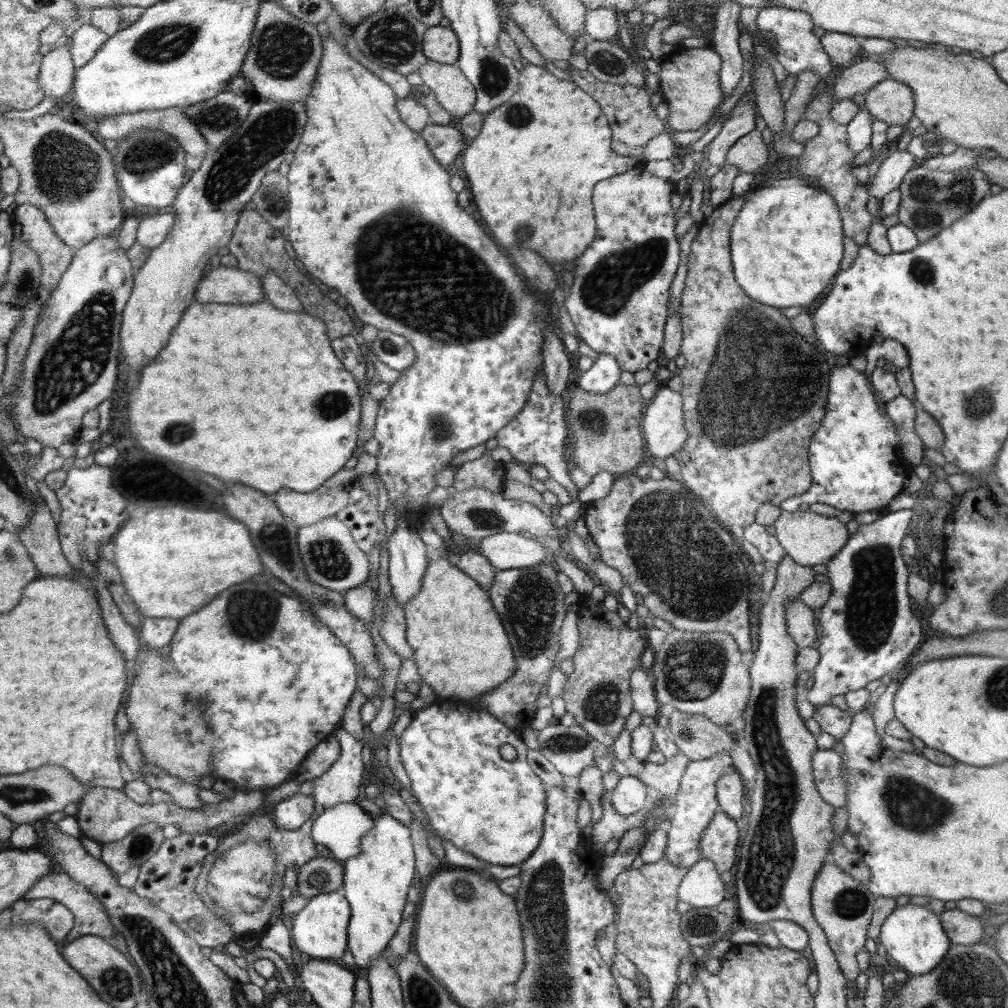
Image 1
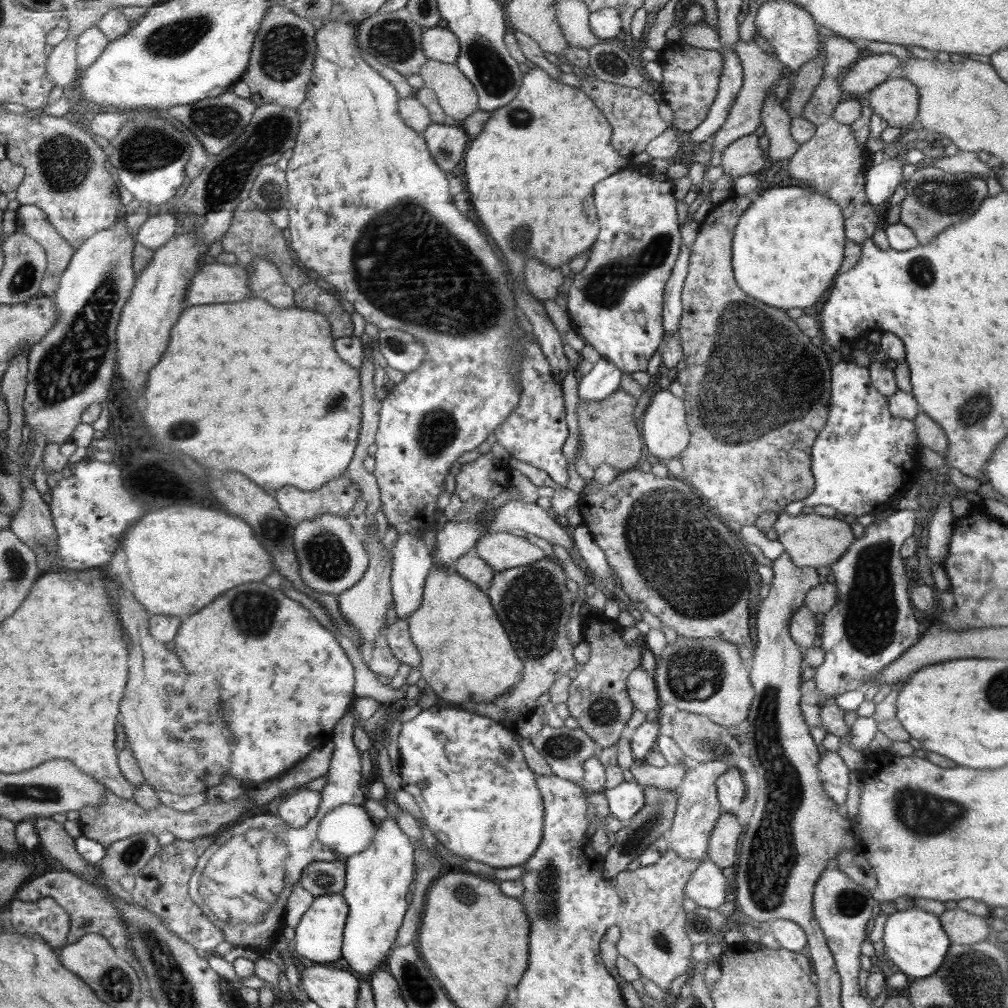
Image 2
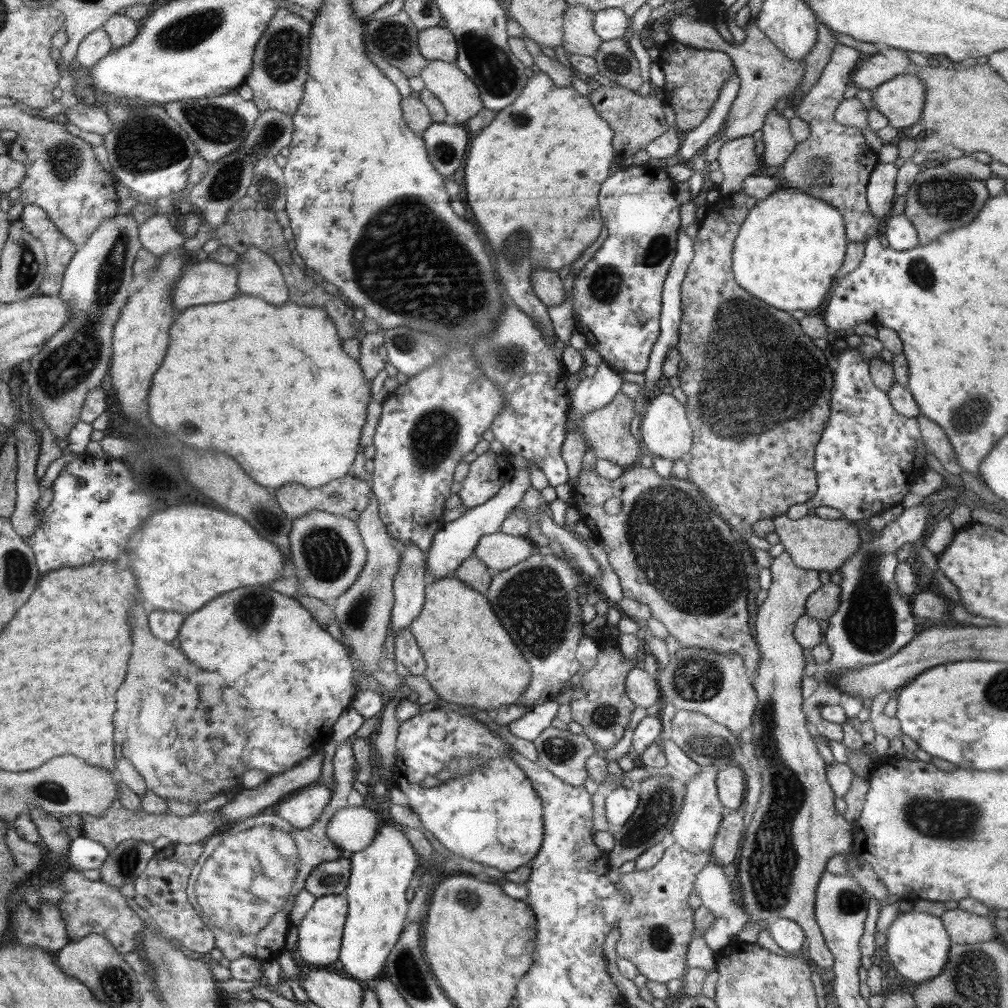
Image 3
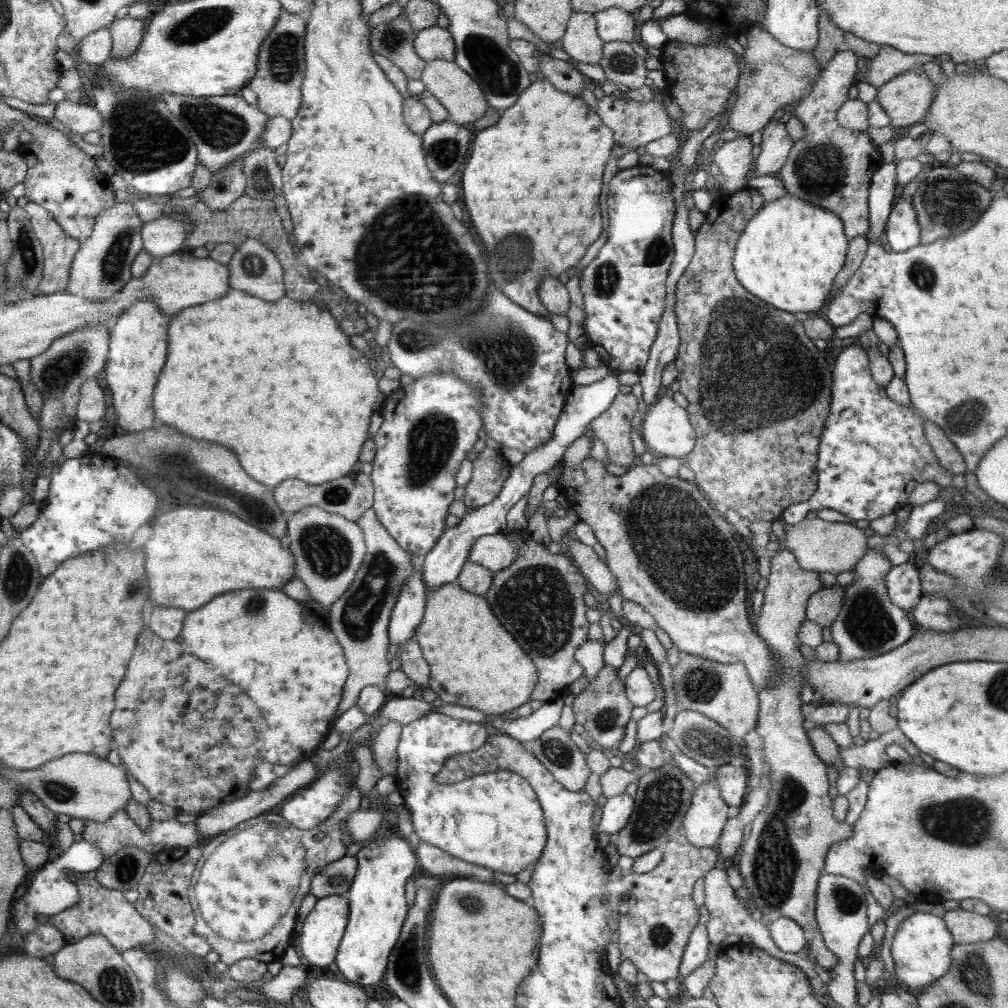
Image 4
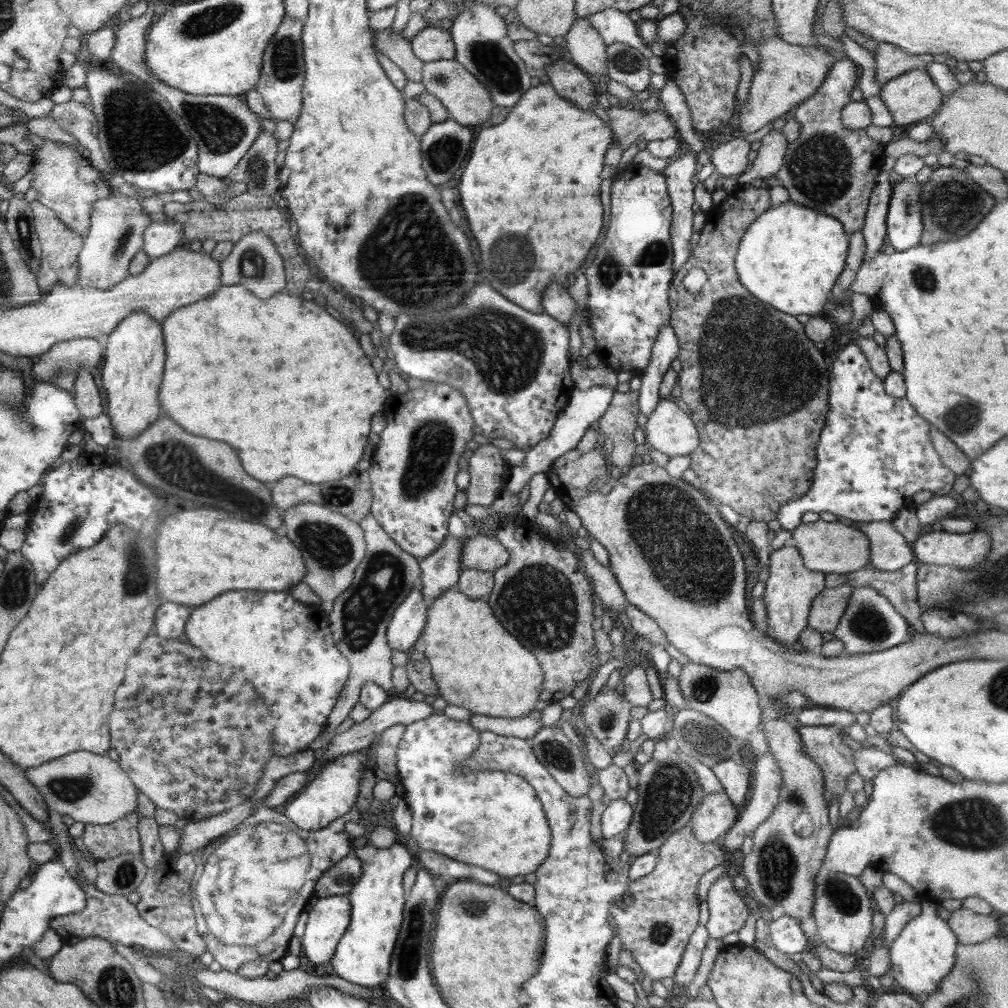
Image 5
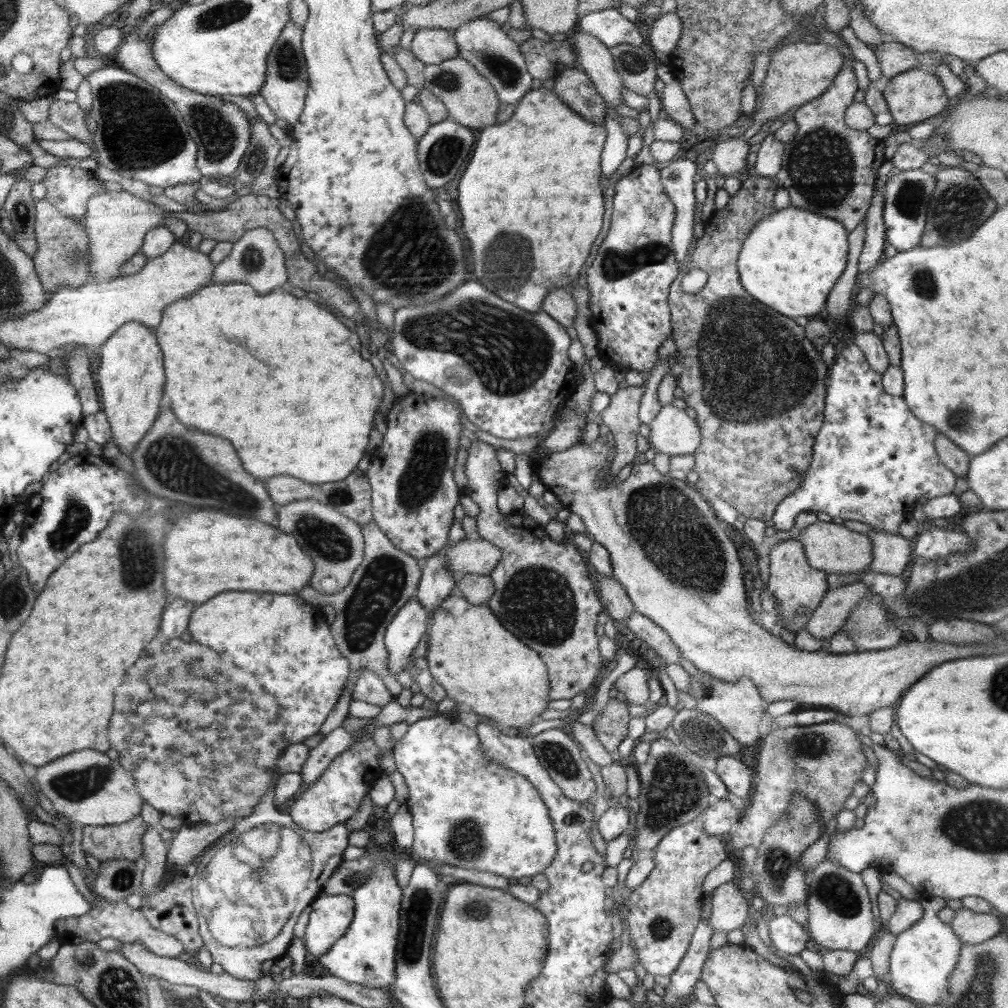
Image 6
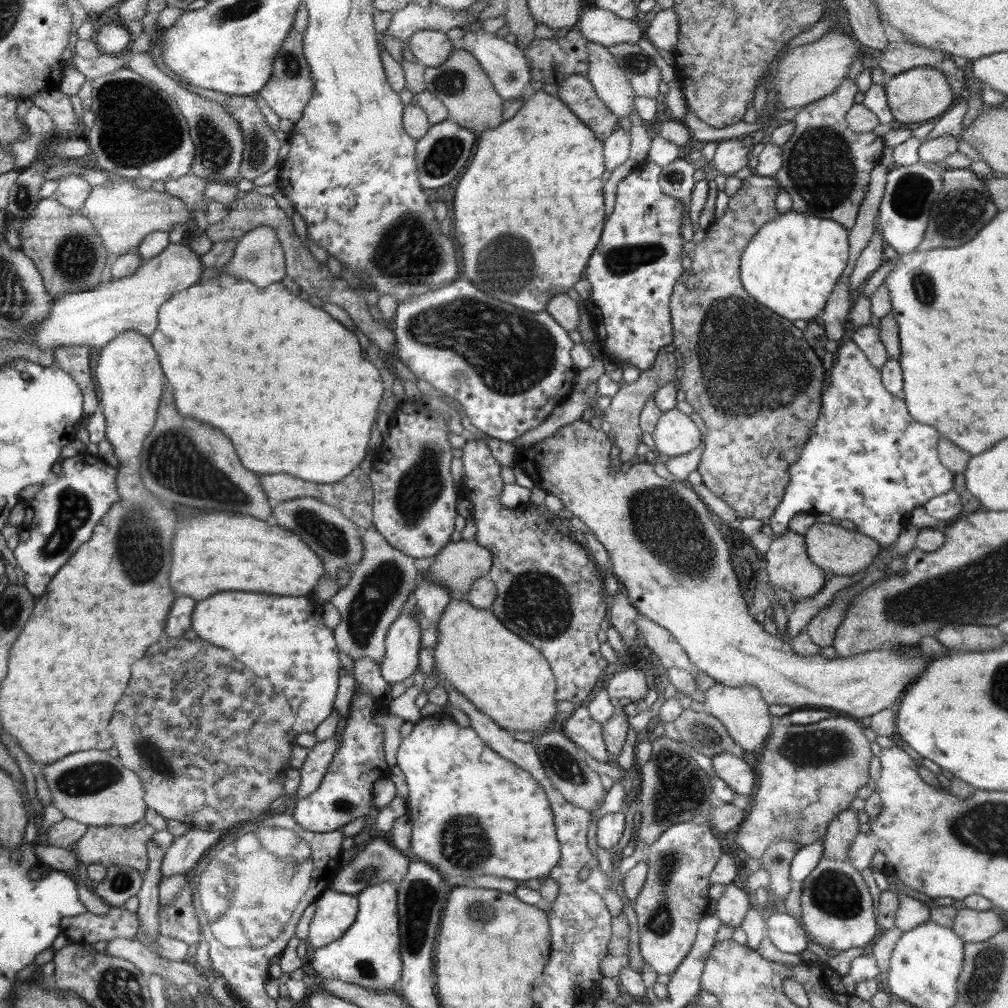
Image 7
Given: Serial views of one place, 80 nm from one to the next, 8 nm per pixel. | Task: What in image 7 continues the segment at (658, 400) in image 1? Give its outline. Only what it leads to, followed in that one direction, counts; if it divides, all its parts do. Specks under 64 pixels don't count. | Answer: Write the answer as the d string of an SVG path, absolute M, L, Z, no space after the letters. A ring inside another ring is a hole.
M676 407L661 413L652 436L656 447L655 452L662 458L686 454L703 443L703 435L696 427L696 423L690 419L690 415L682 413Z

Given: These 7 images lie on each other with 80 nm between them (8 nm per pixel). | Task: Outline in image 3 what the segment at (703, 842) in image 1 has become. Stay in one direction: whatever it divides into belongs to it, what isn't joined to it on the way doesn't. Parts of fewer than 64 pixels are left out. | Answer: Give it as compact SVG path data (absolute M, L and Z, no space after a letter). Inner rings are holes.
M742 809L724 815L717 830L711 856L720 866L732 864L738 856L740 840L743 840L743 818L745 812Z

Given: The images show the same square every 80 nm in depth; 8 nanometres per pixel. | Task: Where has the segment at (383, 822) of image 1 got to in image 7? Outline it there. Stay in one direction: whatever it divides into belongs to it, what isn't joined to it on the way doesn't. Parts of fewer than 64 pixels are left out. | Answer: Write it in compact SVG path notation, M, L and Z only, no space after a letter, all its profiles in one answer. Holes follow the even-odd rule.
M390 880L378 882L357 894L359 909L355 921L334 942L314 950L312 968L319 978L334 978L368 991L397 990L402 977L397 887Z

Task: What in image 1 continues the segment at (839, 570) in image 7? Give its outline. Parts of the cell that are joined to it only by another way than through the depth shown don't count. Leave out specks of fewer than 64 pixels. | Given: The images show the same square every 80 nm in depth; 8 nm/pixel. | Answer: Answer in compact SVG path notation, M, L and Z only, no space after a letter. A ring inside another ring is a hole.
M810 510L807 512L783 511L773 526L776 528L775 538L785 548L787 556L802 566L826 565L842 550L850 536L846 525L840 520L814 514Z

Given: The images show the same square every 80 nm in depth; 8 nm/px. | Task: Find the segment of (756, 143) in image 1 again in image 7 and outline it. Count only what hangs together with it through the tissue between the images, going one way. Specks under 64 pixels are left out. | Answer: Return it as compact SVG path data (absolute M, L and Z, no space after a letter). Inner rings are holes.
M740 139L722 140L714 155L716 173L732 175L748 164L749 148L742 145Z

